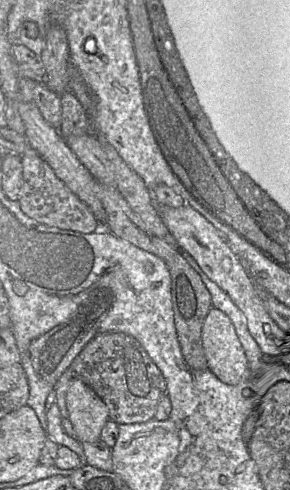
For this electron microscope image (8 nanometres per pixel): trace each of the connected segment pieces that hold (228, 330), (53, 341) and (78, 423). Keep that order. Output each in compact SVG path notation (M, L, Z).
M212 306L202 328L202 343L208 369L228 385L251 379L249 361L229 316Z
M100 287L78 306L64 322L33 340L29 346L29 356L36 373L46 382L55 386L61 375L70 367L72 361L85 345L99 332L100 323L114 302L113 291Z
M74 377L67 391L66 406L74 437L81 443L100 441L102 429L109 420L109 410L102 398L84 381Z

